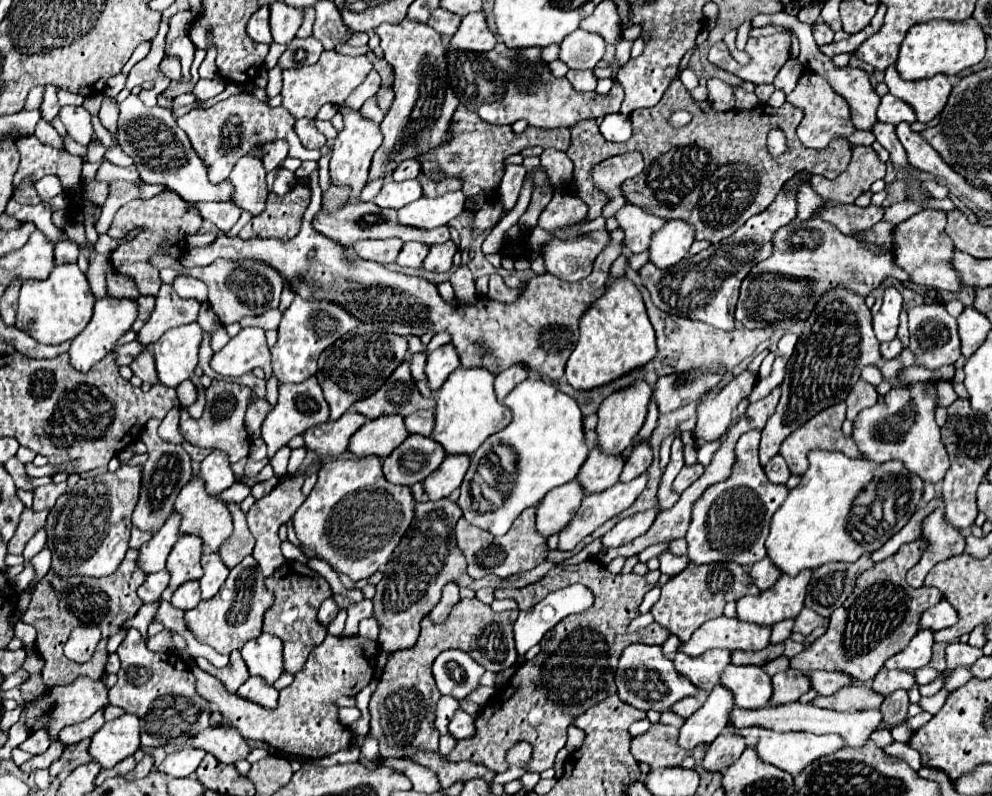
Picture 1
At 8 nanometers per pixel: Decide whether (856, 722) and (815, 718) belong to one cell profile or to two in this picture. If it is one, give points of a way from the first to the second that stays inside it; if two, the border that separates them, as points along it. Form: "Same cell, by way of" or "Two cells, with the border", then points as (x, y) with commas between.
Same cell, by way of (835, 720)

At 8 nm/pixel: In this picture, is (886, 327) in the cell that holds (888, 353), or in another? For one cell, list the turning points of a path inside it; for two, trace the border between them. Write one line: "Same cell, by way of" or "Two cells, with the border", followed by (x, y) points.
Two cells, with the border (881, 344), (883, 342), (890, 342), (892, 341), (892, 339), (895, 339), (897, 337)

